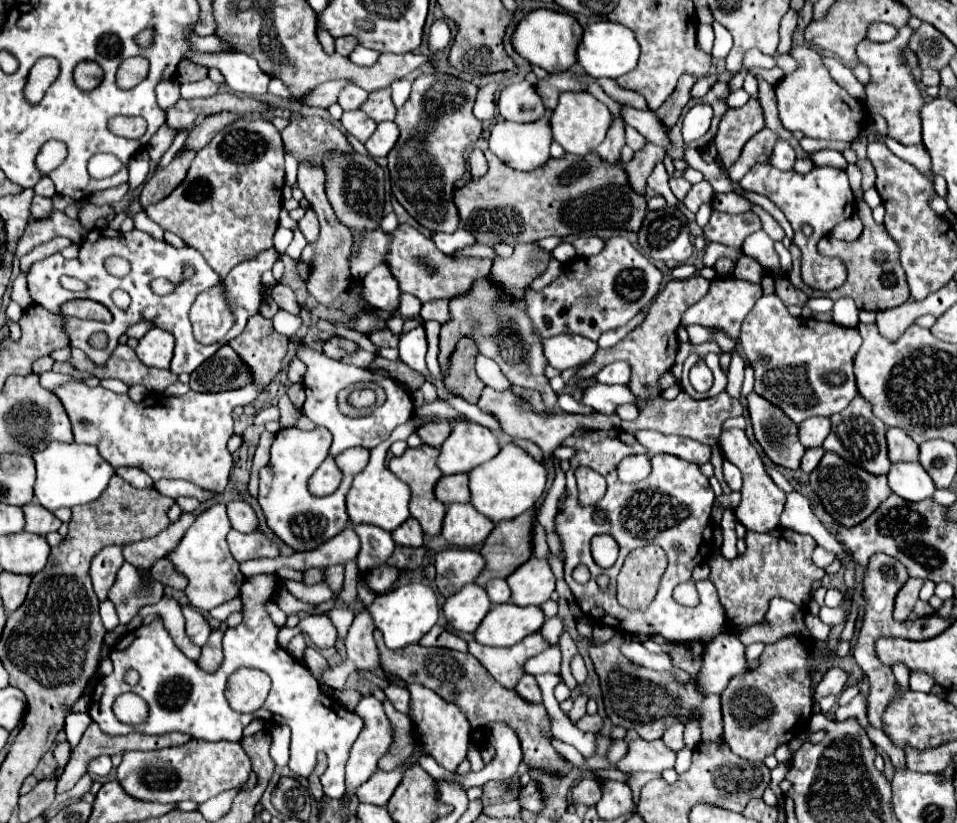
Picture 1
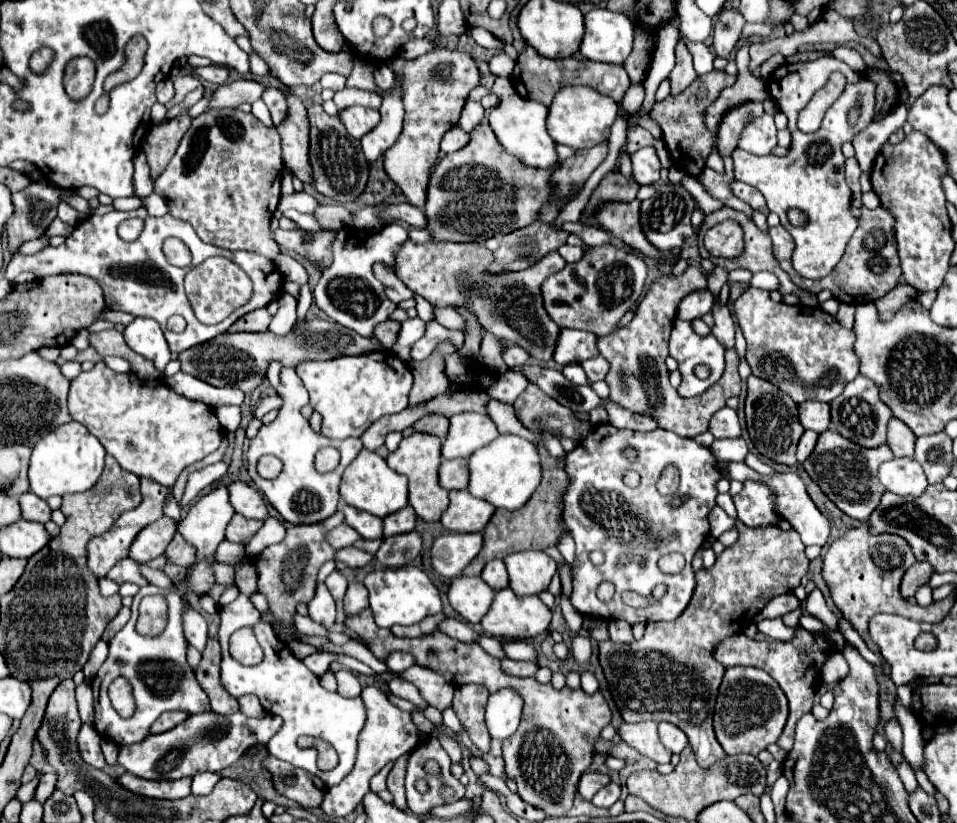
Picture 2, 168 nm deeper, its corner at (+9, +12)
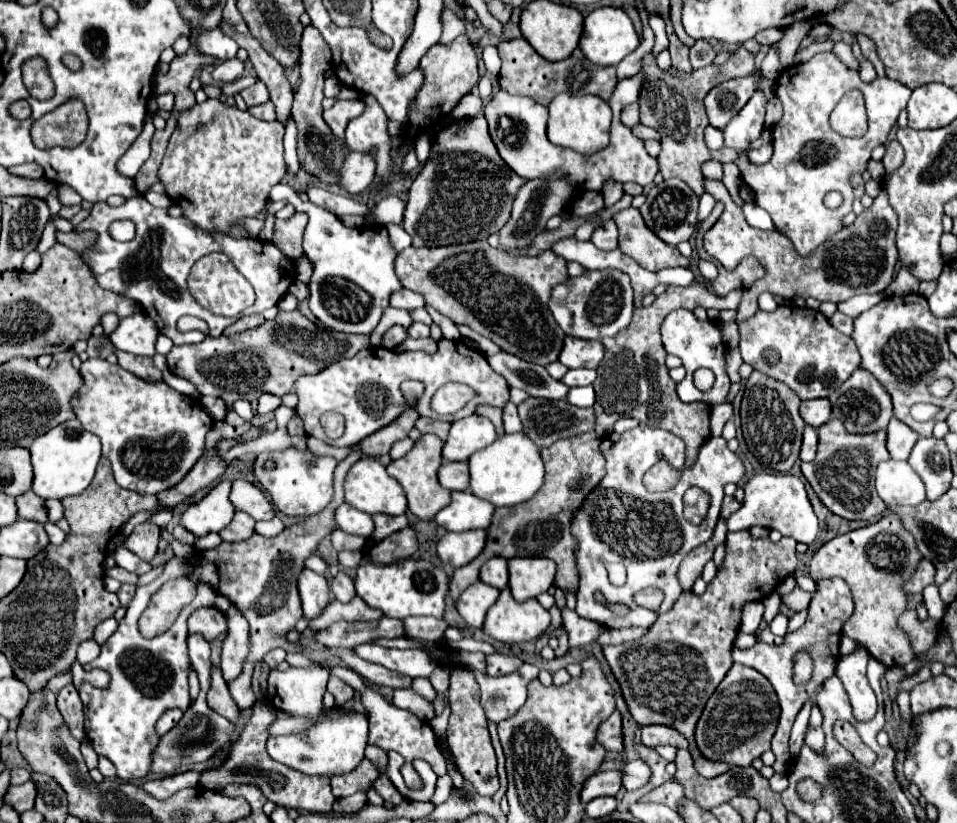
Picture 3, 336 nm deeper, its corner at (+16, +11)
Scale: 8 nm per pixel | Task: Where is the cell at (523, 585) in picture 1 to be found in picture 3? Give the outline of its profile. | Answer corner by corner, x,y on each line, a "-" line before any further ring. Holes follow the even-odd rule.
512,558
510,568
510,592
516,602
536,598
546,592
556,576
556,564
548,558

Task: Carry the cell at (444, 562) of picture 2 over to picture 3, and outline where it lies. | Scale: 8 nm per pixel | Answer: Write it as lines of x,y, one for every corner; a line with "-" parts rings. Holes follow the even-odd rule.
486,530
446,532
438,542
438,556
444,564
454,568
472,562
486,546

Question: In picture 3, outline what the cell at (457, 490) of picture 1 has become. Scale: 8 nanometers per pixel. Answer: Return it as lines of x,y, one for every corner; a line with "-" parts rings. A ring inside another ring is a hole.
444,462
438,470
440,484
448,490
468,490
470,472
466,462

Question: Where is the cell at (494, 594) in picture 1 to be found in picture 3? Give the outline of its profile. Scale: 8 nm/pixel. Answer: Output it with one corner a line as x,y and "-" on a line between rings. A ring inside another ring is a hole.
502,556
488,560
480,570
480,580
498,588
498,590
506,588
506,584
508,584
508,560

